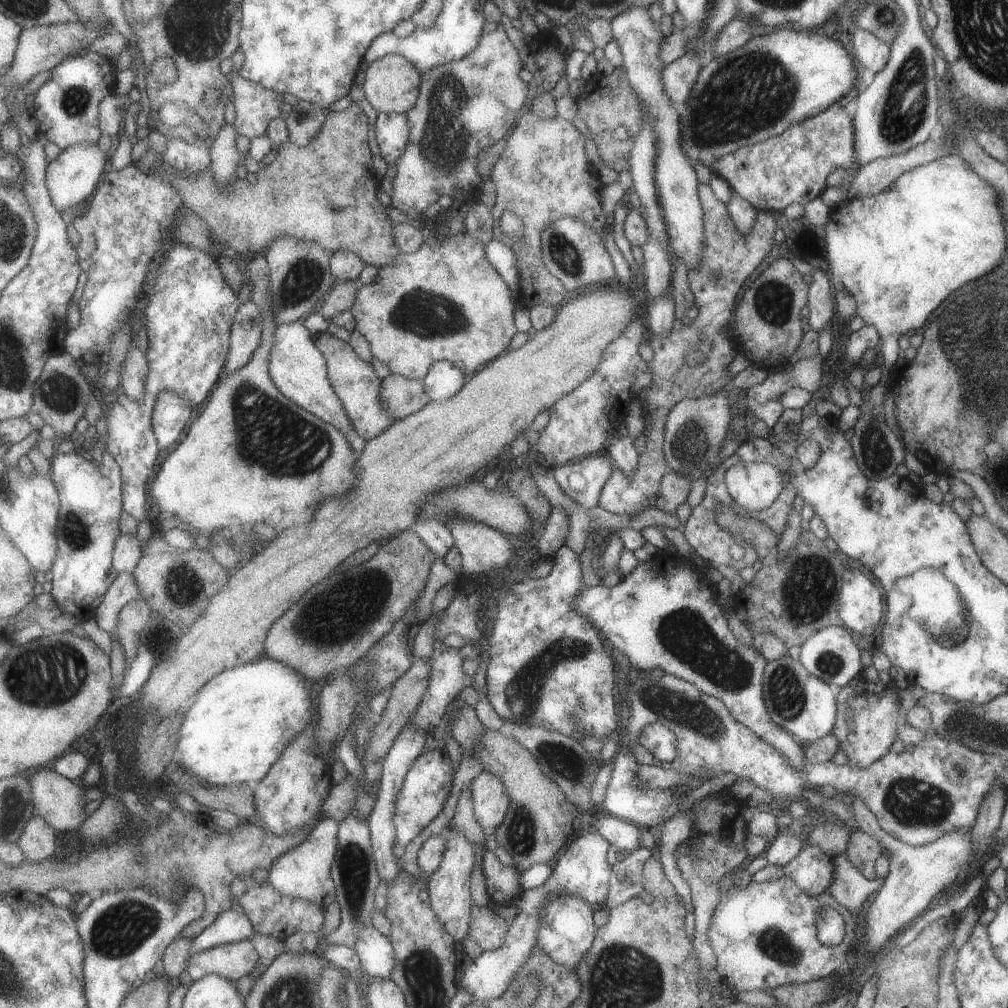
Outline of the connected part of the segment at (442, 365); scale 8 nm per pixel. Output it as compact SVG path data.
M451 361L435 363L424 378L433 401L446 401L455 396L467 382L466 373Z

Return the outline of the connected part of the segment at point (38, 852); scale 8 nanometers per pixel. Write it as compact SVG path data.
M36 814L24 828L19 844L29 859L42 863L57 850L57 831L43 815Z

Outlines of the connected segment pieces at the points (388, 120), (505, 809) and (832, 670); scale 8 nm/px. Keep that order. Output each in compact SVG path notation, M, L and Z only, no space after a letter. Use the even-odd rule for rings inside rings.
M378 113L376 133L381 147L381 156L389 164L397 167L398 160L405 154L407 145L410 143L411 123L407 113Z
M483 770L473 778L476 817L487 832L495 832L510 810L510 792L503 779Z
M831 625L807 637L807 640L800 646L798 660L810 675L822 680L829 686L840 689L855 674L862 671L859 651L855 643L853 643L851 632L847 628Z

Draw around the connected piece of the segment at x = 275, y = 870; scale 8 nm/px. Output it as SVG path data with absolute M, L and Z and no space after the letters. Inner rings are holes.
M333 817L321 819L308 839L281 855L269 871L272 885L285 896L307 899L324 908L338 900L338 890L332 875L339 848L341 823Z

